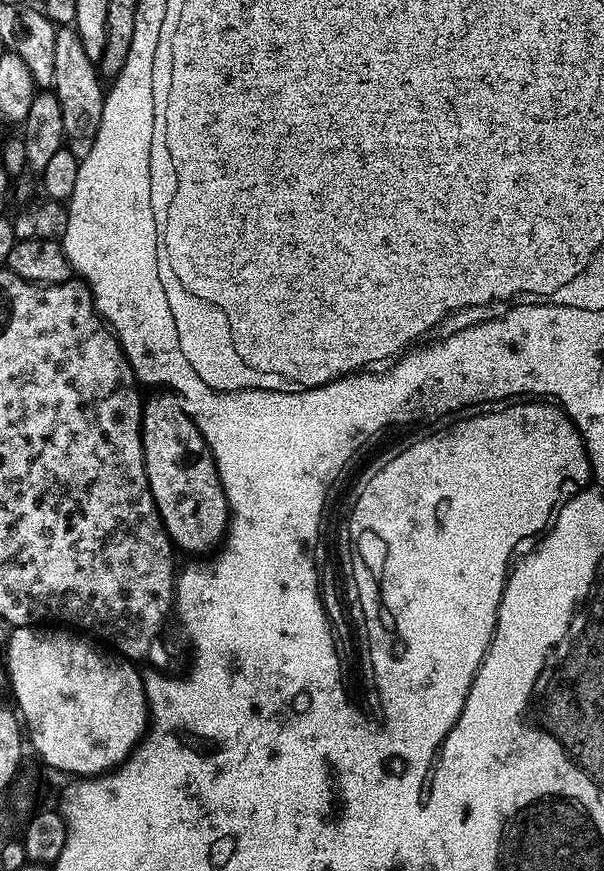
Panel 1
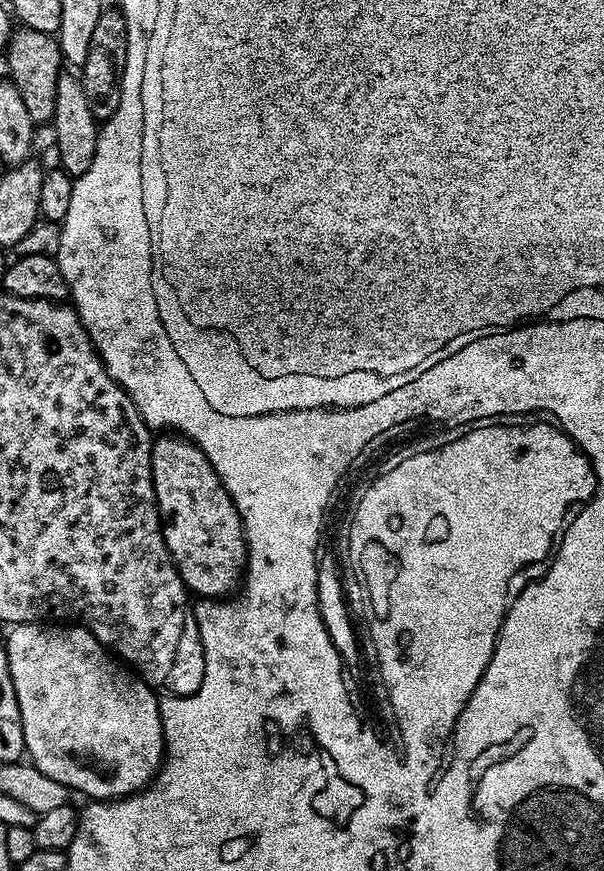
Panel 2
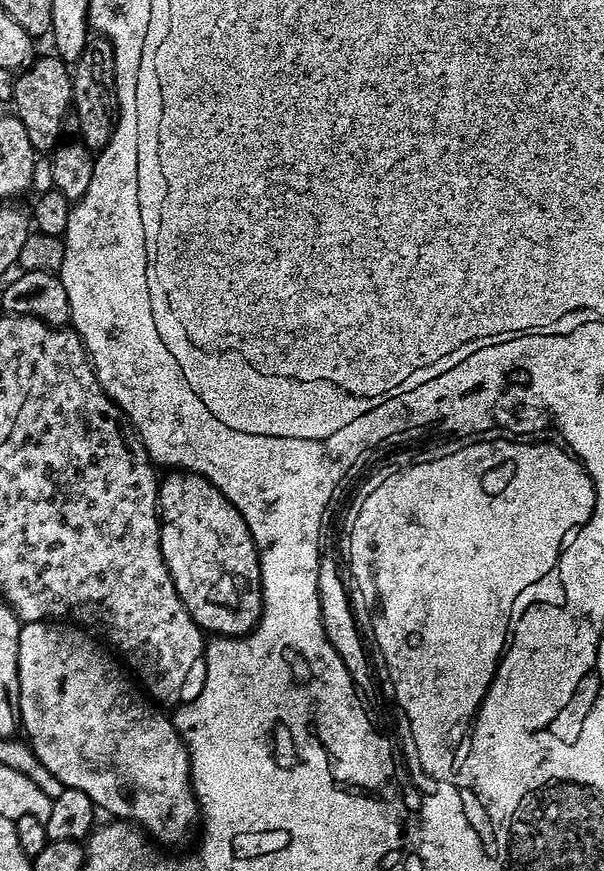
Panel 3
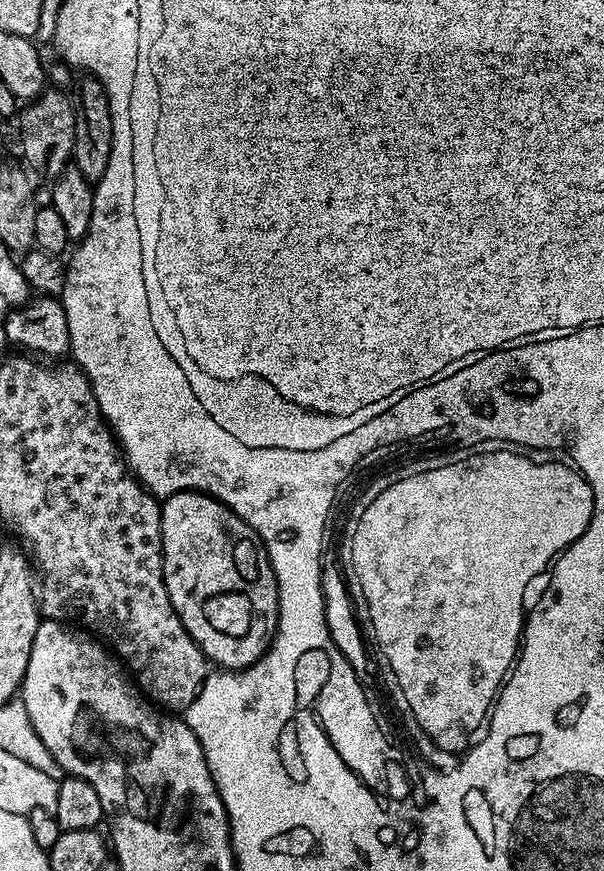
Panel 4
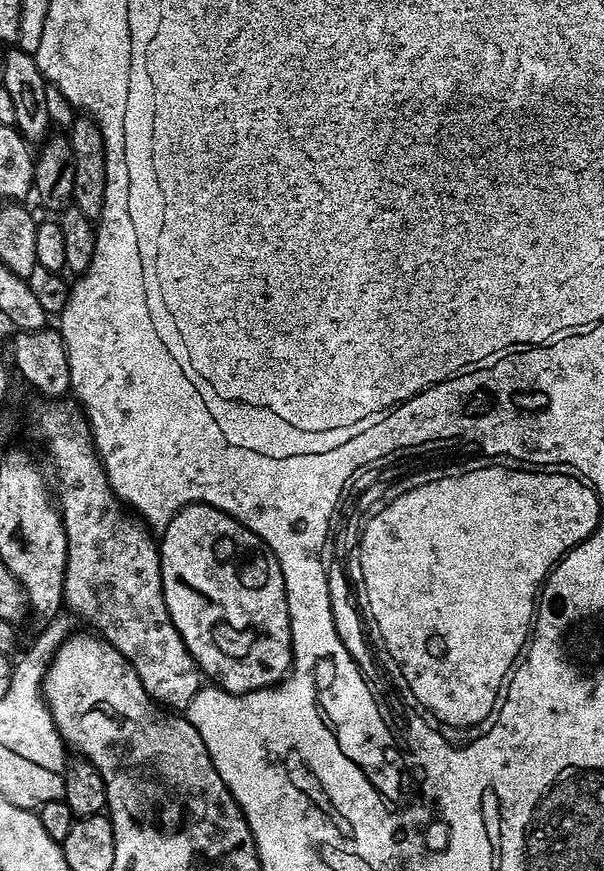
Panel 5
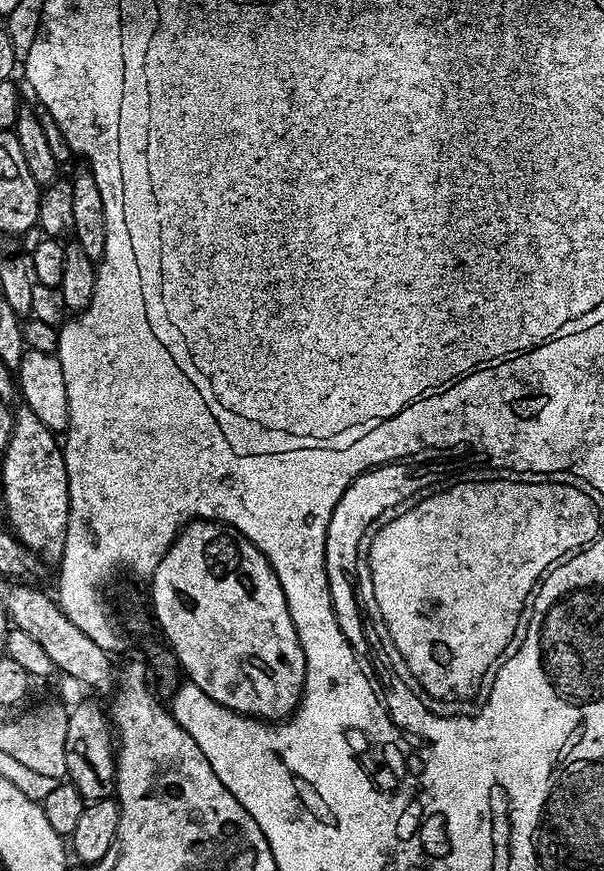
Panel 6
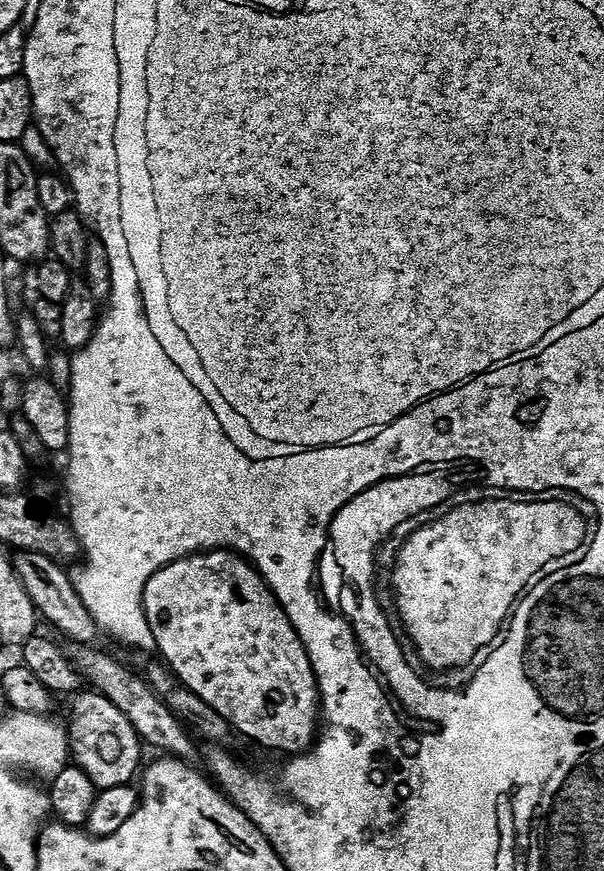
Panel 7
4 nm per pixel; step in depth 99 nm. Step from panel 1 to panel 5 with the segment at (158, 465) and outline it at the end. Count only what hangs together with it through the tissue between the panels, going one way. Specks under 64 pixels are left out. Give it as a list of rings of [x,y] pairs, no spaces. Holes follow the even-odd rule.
[[[187,504],[172,516],[170,523],[162,530],[159,537],[160,573],[162,574],[162,590],[166,598],[166,610],[170,610],[170,618],[182,638],[186,642],[186,650],[192,655],[201,673],[213,681],[215,687],[225,688],[236,696],[243,696],[259,688],[271,688],[287,677],[292,667],[292,631],[290,630],[290,614],[288,613],[288,595],[282,578],[282,566],[278,566],[278,558],[269,548],[265,548],[249,528],[239,524],[230,514],[218,510],[209,504]]]

